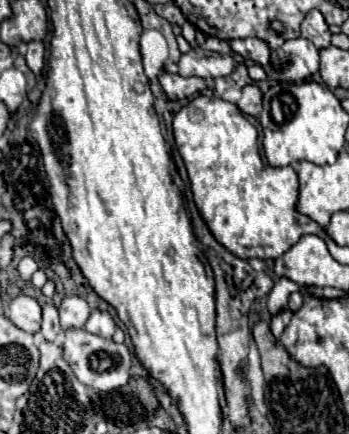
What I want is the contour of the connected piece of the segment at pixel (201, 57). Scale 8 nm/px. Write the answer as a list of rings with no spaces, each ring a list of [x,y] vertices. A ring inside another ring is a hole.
[[[190,49],[186,55],[180,57],[178,61],[180,65],[180,75],[184,77],[192,77],[192,75],[198,75],[202,79],[216,79],[216,77],[226,77],[230,75],[238,61],[232,57],[232,55],[220,55],[220,53],[214,53],[214,51],[206,51],[206,49]]]

